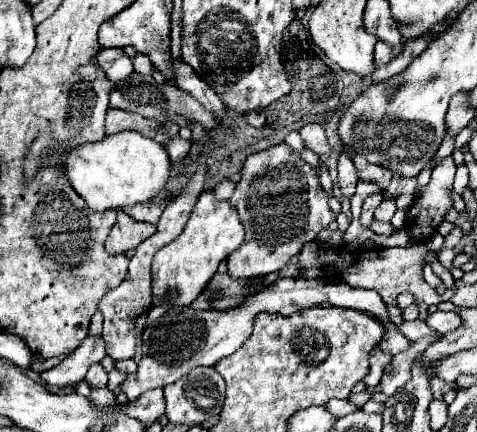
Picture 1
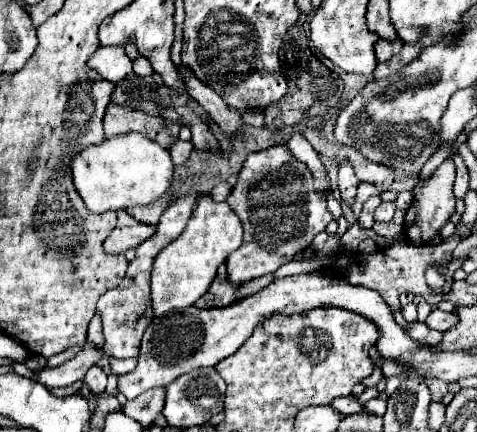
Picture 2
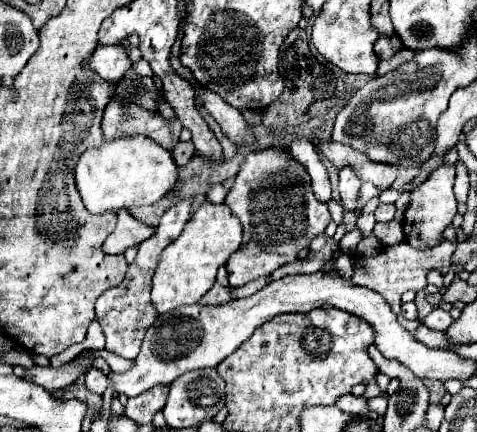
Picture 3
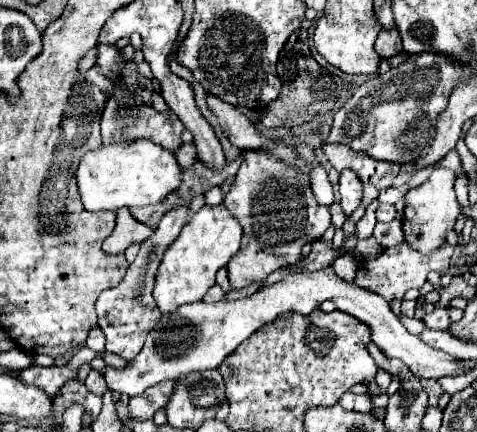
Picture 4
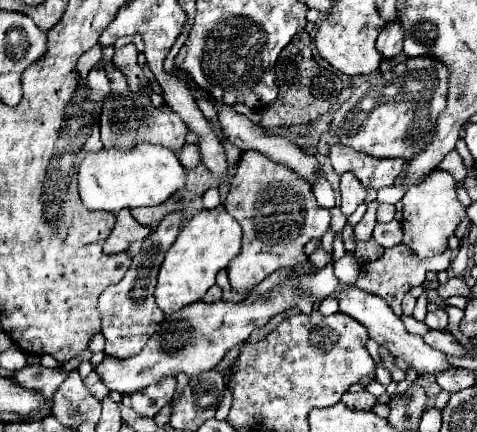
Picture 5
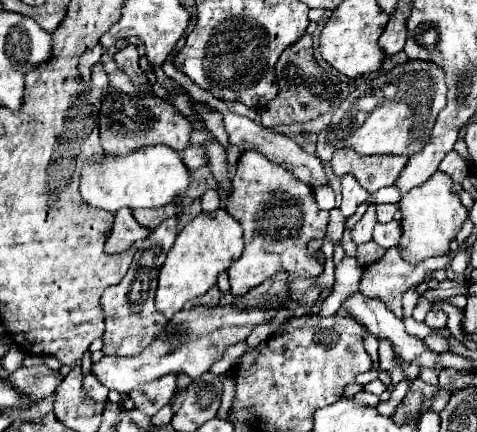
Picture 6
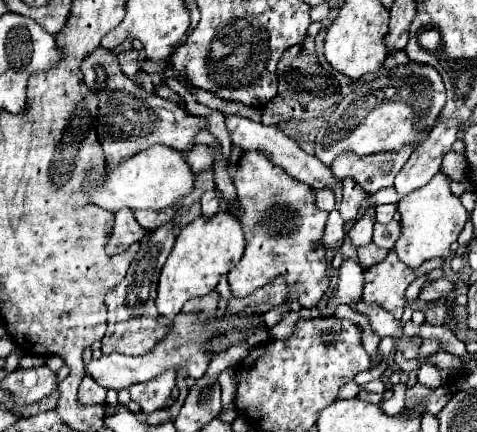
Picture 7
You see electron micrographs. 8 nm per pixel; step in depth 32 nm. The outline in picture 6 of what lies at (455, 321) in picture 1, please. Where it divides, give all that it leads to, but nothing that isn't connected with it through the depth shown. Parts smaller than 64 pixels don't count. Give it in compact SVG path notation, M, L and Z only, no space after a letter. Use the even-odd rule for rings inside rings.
M430 310L426 314L426 320L424 320L430 328L444 328L446 322L448 322L448 316L444 310Z

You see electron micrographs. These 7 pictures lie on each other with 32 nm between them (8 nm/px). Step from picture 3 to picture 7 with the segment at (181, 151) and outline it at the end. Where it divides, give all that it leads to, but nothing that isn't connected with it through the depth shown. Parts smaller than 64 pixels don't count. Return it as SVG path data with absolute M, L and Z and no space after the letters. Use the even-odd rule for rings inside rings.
M194 146L192 150L184 152L182 156L194 172L200 172L200 170L206 170L212 166L212 152L208 146Z

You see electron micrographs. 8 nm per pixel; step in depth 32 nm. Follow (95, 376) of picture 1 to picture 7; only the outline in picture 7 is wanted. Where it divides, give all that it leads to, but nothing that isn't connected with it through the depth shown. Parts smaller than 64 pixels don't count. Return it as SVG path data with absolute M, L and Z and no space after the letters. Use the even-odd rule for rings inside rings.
M84 376L82 384L80 384L80 394L78 394L78 398L80 398L82 404L104 404L106 392L108 392L108 390L106 390L104 386L96 384L96 380L92 380L90 376Z

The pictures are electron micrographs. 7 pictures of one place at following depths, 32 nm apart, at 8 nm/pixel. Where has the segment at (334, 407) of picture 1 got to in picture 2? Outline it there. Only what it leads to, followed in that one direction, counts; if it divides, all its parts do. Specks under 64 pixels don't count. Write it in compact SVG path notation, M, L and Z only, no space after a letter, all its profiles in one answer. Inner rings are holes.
M346 396L346 398L336 398L332 400L330 404L332 408L336 408L336 412L340 412L342 416L348 416L348 414L356 414L356 412L362 412L364 406L358 404L352 396Z

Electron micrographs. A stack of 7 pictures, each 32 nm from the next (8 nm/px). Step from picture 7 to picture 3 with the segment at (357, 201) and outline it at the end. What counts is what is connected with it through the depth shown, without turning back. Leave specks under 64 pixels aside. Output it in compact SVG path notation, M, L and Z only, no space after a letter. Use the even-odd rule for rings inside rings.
M352 168L340 170L338 190L340 190L340 204L344 206L344 210L354 210L354 208L356 208L360 184L362 184L362 182L356 178L356 174L352 172Z

